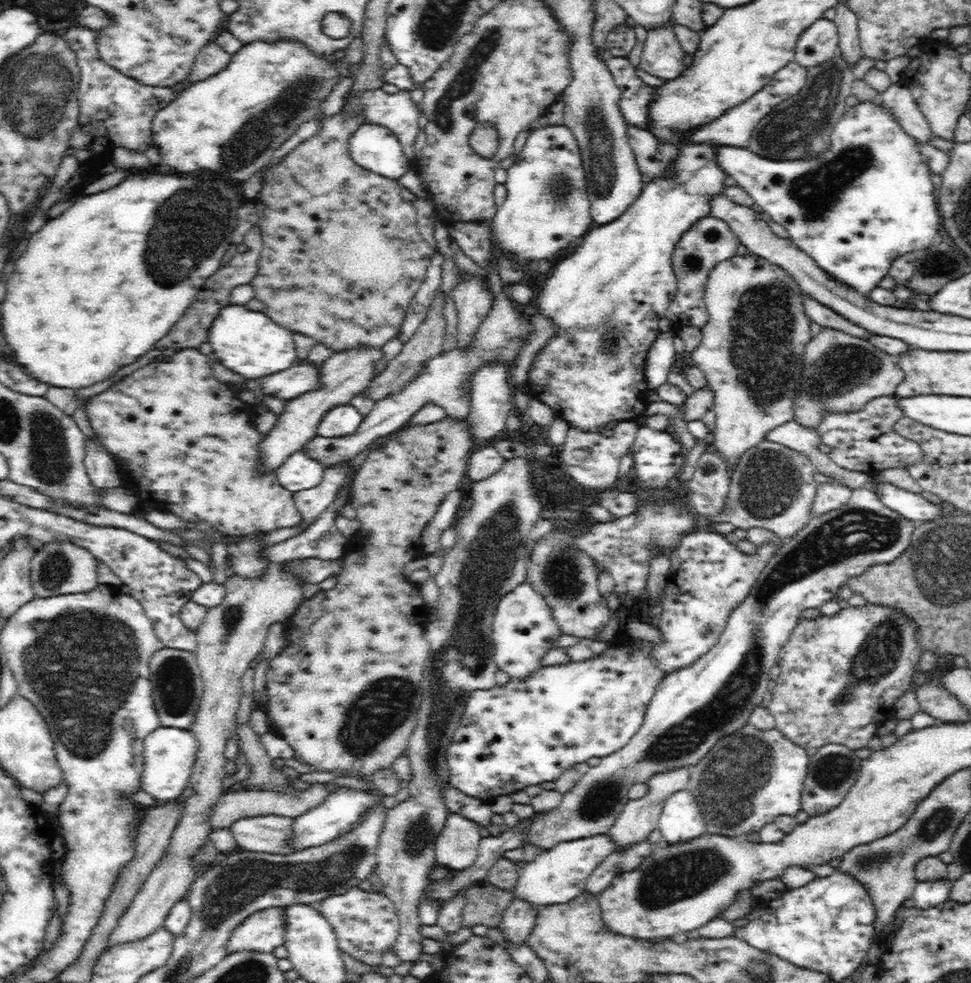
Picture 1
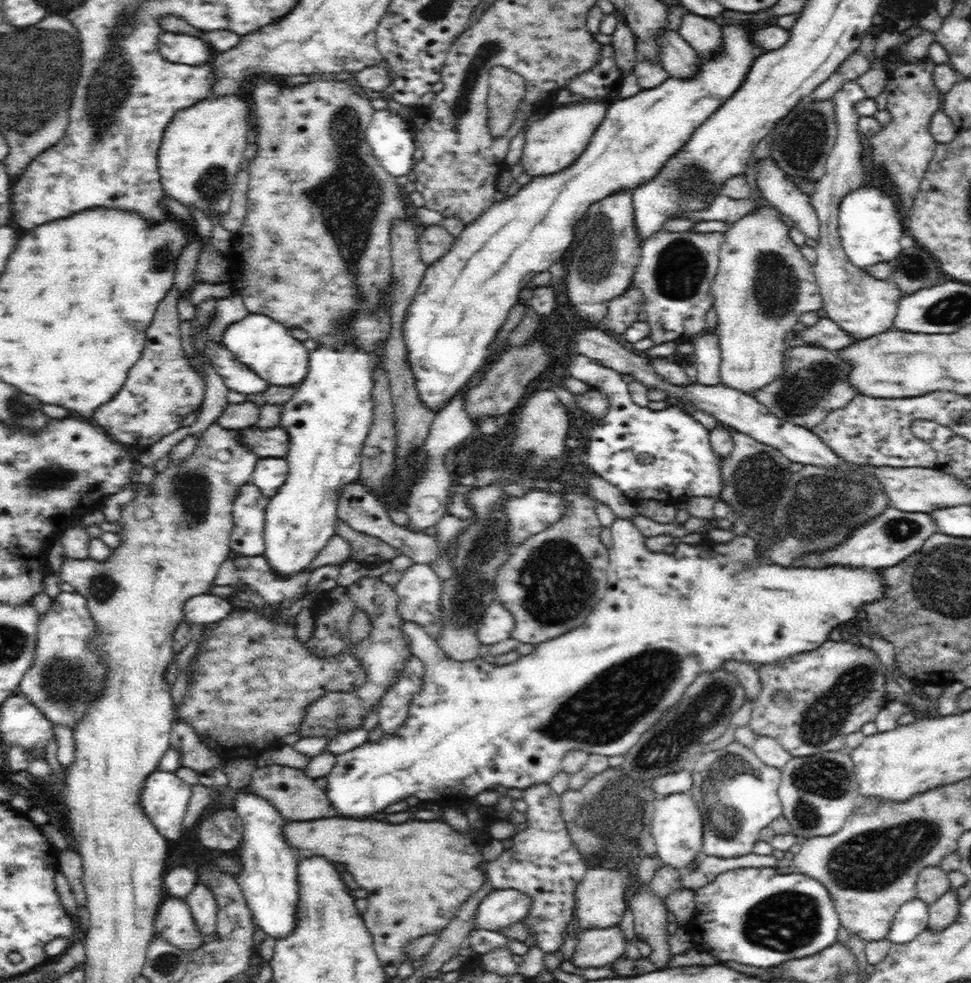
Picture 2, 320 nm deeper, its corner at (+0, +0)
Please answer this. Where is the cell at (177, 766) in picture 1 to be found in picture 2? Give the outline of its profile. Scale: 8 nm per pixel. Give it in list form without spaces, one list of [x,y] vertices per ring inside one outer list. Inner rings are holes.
[[[174,772],[150,773],[141,792],[141,807],[154,828],[169,842],[182,836],[182,821],[191,795],[191,786]]]

